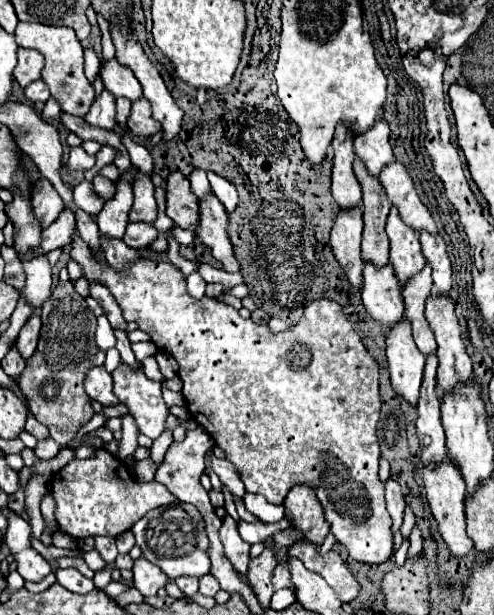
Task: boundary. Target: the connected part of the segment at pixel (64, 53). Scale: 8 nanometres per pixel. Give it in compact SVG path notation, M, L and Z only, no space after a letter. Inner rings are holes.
M18 23L16 41L20 47L36 49L44 55L46 65L42 69L42 81L50 87L50 93L58 101L60 109L64 113L84 117L88 113L88 107L94 101L94 87L90 85L90 81L84 75L82 45L80 45L76 33L70 27L50 27L50 25L40 25L40 23Z

